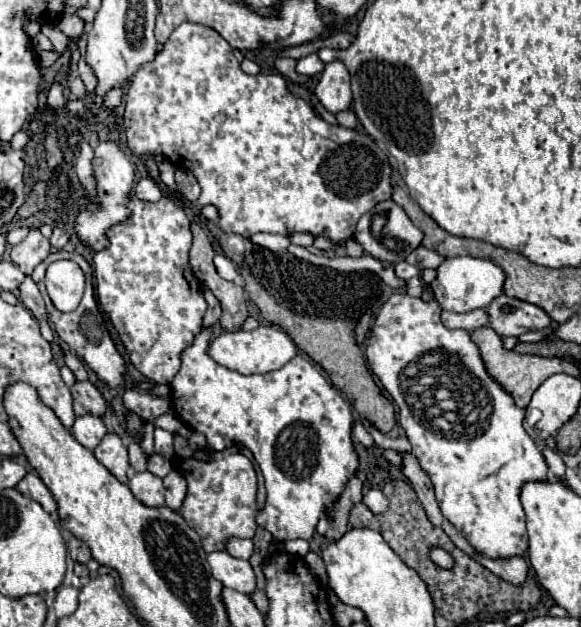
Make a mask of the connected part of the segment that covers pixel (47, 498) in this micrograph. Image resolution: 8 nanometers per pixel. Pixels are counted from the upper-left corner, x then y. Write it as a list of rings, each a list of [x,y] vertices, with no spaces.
[[[34,472],[26,474],[16,488],[18,488],[24,496],[36,500],[46,512],[56,512],[56,500],[54,500],[52,492],[46,488],[46,484],[40,480],[38,474],[34,474]]]

